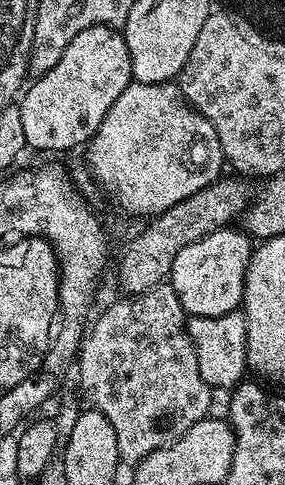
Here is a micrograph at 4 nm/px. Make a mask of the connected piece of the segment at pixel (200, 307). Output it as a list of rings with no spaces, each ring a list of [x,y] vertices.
[[[240,228],[210,232],[210,236],[202,236],[186,244],[186,248],[174,256],[170,275],[170,285],[174,288],[185,315],[193,318],[226,316],[231,310],[240,310],[244,300],[244,277],[253,249],[253,239]]]

